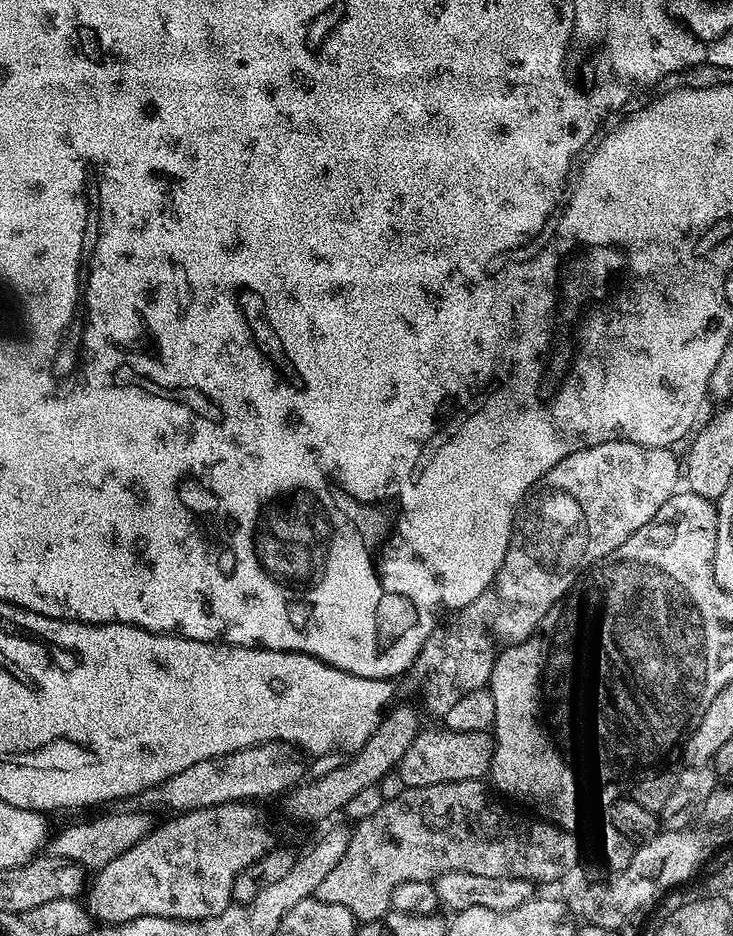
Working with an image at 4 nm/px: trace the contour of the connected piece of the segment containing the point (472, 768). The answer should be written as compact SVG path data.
M437 726L433 732L421 730L414 738L414 742L410 742L410 750L406 750L406 754L402 754L400 759L398 773L405 788L434 786L435 784L483 777L489 769L489 760L490 742L485 733L458 734Z

